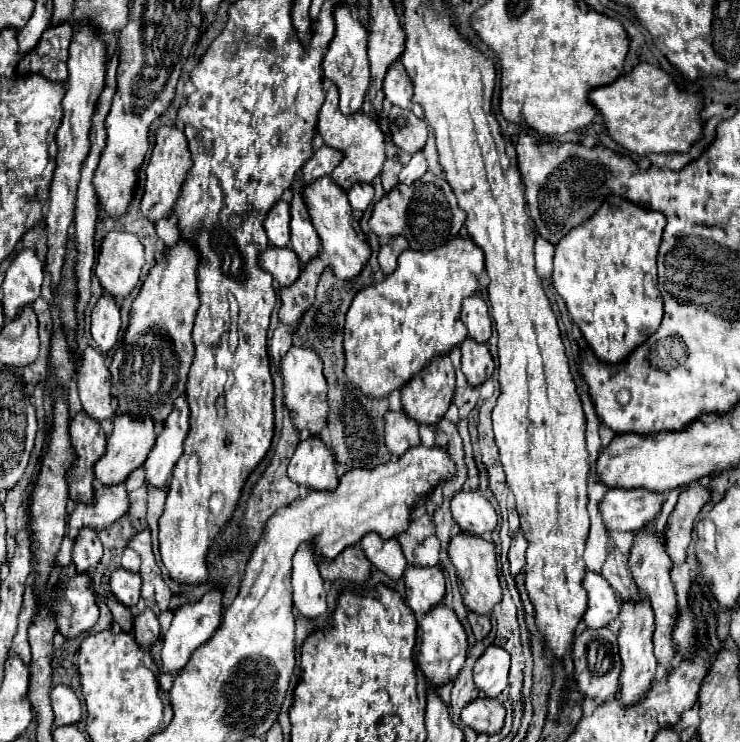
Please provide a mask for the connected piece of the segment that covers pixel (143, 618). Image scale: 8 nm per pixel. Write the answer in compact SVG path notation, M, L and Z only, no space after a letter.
M145 609L145 613L135 617L135 639L141 647L153 647L161 639L161 627L157 621L157 615L151 609Z

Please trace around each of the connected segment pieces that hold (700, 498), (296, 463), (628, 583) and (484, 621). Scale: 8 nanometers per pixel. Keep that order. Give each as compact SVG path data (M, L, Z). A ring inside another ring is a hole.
M691 483L681 495L679 501L669 515L667 529L665 529L665 549L673 561L673 565L685 563L685 551L691 543L691 531L695 517L699 515L701 507L711 499L709 489L699 487L697 483Z
M307 437L299 443L287 473L291 481L307 485L315 491L331 491L339 483L335 455L319 437Z
M613 547L607 555L607 561L601 569L601 575L609 581L609 585L623 597L623 599L635 599L639 595L637 585L631 577L629 563L627 563L627 553L621 553L619 547Z
M469 611L467 619L469 619L469 625L471 625L471 629L473 629L473 633L475 633L477 639L487 637L487 633L491 631L489 615L477 615L477 613L471 613L471 611Z

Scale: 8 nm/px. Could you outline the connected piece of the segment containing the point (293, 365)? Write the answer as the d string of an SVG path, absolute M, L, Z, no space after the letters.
M293 345L281 359L281 373L285 381L285 405L291 411L293 425L299 431L319 435L327 419L327 383L323 377L323 363L319 355L309 347Z

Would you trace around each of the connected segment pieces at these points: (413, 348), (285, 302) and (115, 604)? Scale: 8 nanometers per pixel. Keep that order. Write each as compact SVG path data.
M461 237L437 247L433 251L413 251L407 249L399 255L397 269L385 277L385 281L361 289L353 307L349 307L345 317L345 375L369 397L387 397L391 391L399 389L421 371L431 357L449 353L453 345L459 345L467 337L467 329L461 323L461 303L465 297L479 291L477 277L485 268L484 253L475 243Z
M321 257L311 259L305 267L303 273L299 275L299 279L281 289L281 311L279 311L279 319L291 327L297 327L301 315L313 305L315 299L315 287L317 281L321 277L325 269L325 263Z
M107 591L107 605L109 605L111 613L113 613L115 623L117 623L125 633L133 633L133 613L131 613L131 609L125 607L125 605L121 605L109 591Z

